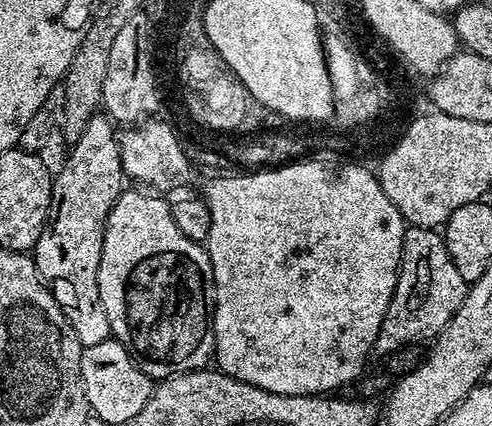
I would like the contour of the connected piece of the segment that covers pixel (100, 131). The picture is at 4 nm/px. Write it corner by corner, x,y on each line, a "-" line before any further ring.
95,114
84,129
84,134
69,149
63,162
63,169
53,177
50,185
50,215
42,227
32,249
34,265
43,280
50,285
50,293
56,298
60,310
68,318
76,338
83,348
96,346
96,342
111,339
108,314
104,314
104,302
100,302
100,286
98,285
98,271
100,270
100,254
104,242
106,219
112,206
118,201
124,191
124,173
120,158
119,133
114,133
115,125
109,116

